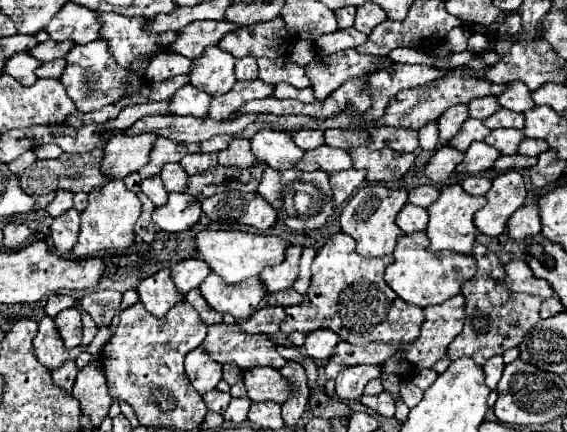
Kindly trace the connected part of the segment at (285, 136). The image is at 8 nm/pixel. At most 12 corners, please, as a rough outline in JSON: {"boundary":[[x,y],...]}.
{"boundary":[[263,129],[251,139],[271,169],[295,169],[303,149],[289,133]]}

